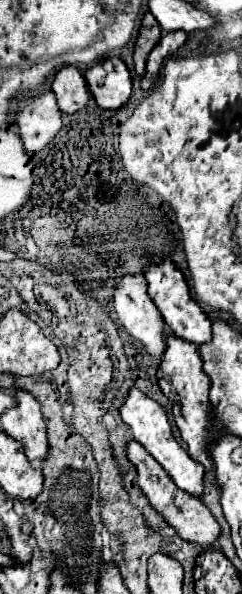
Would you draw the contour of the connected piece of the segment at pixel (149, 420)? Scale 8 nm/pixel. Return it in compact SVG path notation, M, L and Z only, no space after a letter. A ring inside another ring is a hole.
M131 388L125 404L121 406L121 418L133 430L133 438L165 468L165 472L171 476L171 480L177 484L177 488L181 488L181 490L185 490L185 492L189 492L191 496L197 496L197 498L203 496L205 468L199 462L195 462L189 456L189 452L185 448L181 448L179 442L173 438L171 424L167 420L167 412L163 410L163 406L159 406L155 400L147 398L137 388Z

